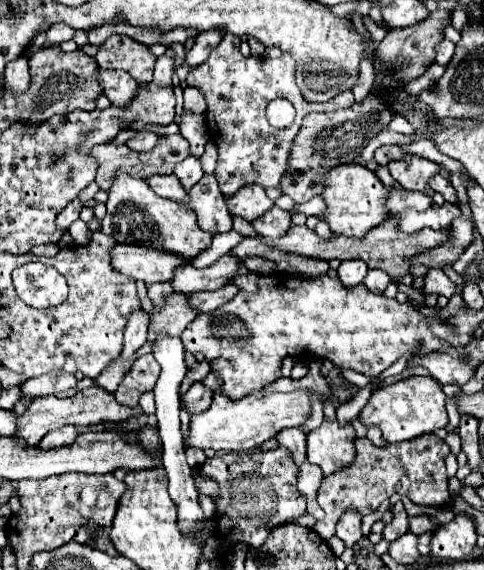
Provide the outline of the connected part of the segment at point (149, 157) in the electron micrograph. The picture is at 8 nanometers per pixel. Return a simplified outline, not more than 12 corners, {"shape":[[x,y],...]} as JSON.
{"shape":[[180,134],[162,136],[150,152],[100,144],[96,184],[112,186],[116,170],[134,178],[172,174],[190,154]]}

